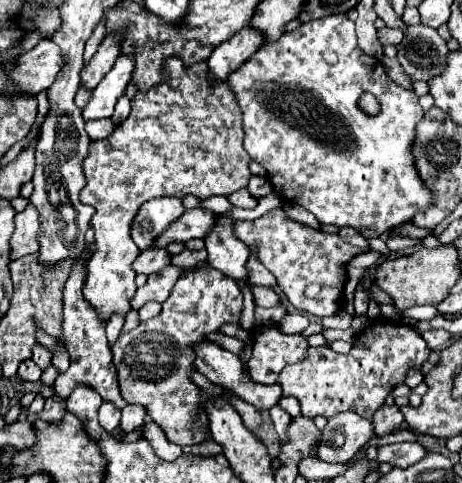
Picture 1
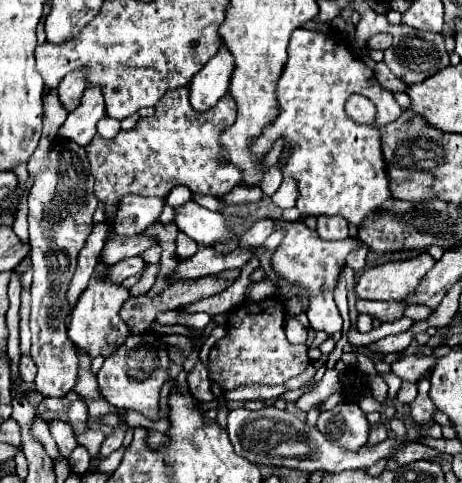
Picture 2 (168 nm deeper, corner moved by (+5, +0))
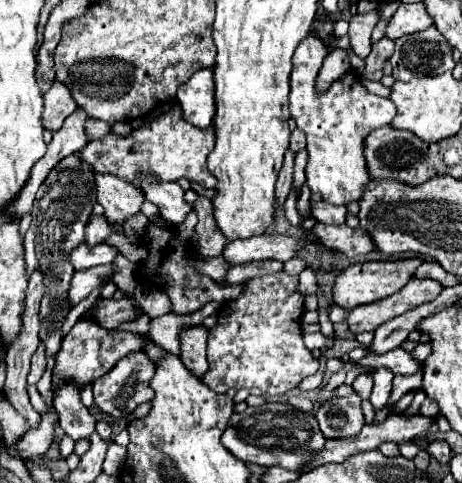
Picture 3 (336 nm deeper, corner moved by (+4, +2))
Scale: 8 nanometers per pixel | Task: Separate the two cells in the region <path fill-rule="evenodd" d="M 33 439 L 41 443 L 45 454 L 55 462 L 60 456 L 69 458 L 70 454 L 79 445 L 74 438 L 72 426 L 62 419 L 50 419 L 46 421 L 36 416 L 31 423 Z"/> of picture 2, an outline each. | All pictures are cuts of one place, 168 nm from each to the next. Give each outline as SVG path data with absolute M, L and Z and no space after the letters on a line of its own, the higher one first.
M36 416L33 423L31 423L31 434L35 441L41 443L41 447L44 448L44 452L49 459L55 462L56 458L60 458L60 451L58 450L57 443L54 441L54 438L52 438L45 419Z
M50 419L47 424L52 438L57 443L60 456L69 458L72 451L79 445L74 438L75 433L72 426L62 419Z

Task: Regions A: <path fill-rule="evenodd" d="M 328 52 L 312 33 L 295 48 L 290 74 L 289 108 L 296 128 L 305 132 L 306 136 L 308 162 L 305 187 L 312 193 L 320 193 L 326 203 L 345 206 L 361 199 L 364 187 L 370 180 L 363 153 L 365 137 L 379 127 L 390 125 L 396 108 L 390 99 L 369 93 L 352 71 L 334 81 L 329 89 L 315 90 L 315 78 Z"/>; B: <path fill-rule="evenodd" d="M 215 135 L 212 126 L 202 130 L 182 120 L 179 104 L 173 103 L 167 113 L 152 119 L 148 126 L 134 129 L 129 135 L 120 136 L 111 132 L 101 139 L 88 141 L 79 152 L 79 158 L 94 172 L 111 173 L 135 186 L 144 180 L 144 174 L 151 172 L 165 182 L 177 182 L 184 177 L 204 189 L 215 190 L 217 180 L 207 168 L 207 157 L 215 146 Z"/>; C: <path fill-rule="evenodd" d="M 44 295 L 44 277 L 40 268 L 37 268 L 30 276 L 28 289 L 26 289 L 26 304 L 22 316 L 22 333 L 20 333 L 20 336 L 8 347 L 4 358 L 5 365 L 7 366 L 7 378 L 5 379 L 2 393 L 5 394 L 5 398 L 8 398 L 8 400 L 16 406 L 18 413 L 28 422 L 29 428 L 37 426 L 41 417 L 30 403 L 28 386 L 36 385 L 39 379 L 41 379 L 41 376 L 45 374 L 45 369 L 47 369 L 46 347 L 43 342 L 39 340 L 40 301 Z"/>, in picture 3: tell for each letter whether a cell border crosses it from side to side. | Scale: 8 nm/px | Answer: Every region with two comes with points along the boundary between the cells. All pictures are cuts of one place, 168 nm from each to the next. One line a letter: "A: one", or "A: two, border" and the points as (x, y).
A: one
B: one
C: two, border (40, 342), (30, 358), (26, 379), (28, 385)

